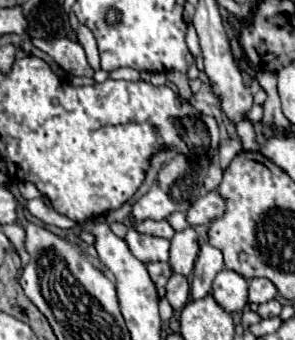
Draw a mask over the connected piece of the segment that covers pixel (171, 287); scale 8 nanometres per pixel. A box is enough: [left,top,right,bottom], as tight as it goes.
[165,273,189,311]

